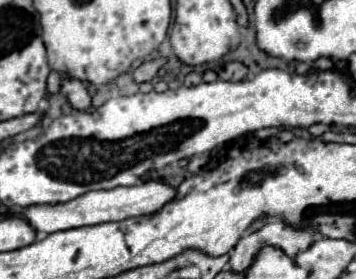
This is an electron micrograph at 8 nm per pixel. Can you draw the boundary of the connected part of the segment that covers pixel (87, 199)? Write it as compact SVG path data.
M147 181L141 185L133 185L133 187L89 191L67 203L29 205L25 209L19 209L19 217L23 221L27 221L37 233L57 233L57 231L67 231L67 229L85 227L85 225L97 225L97 223L105 223L105 221L123 221L127 217L149 215L149 213L155 213L157 209L161 209L173 197L175 197L175 189L171 189L167 183Z

